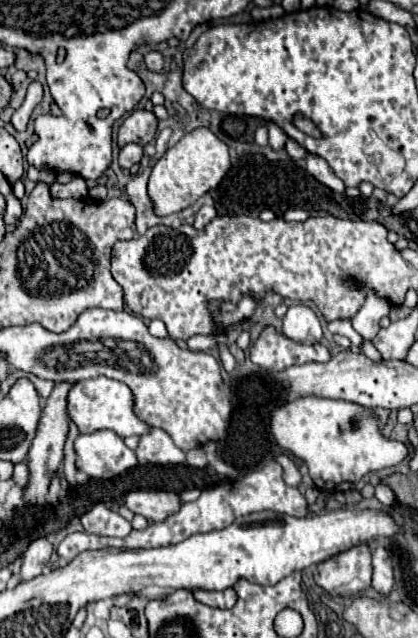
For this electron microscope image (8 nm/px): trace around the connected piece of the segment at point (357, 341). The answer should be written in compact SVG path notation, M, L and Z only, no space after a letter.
M335 320L335 322L327 324L327 328L329 328L333 334L343 334L343 336L347 336L347 338L351 340L351 344L353 344L353 346L357 346L357 348L365 342L365 340L363 340L363 336L359 336L359 334L353 330L351 320Z

